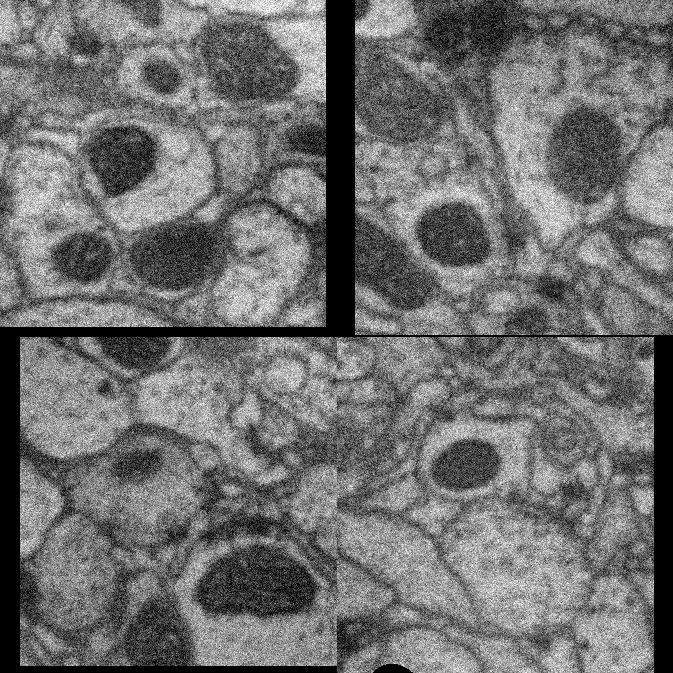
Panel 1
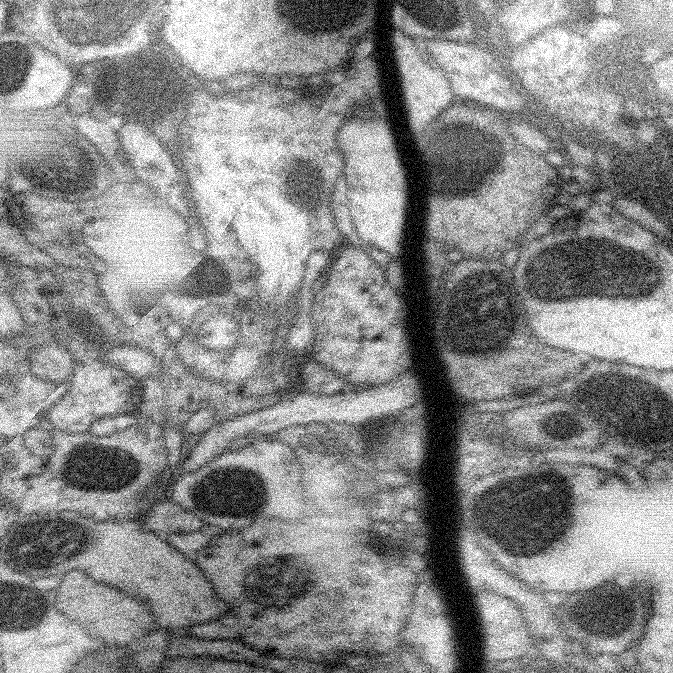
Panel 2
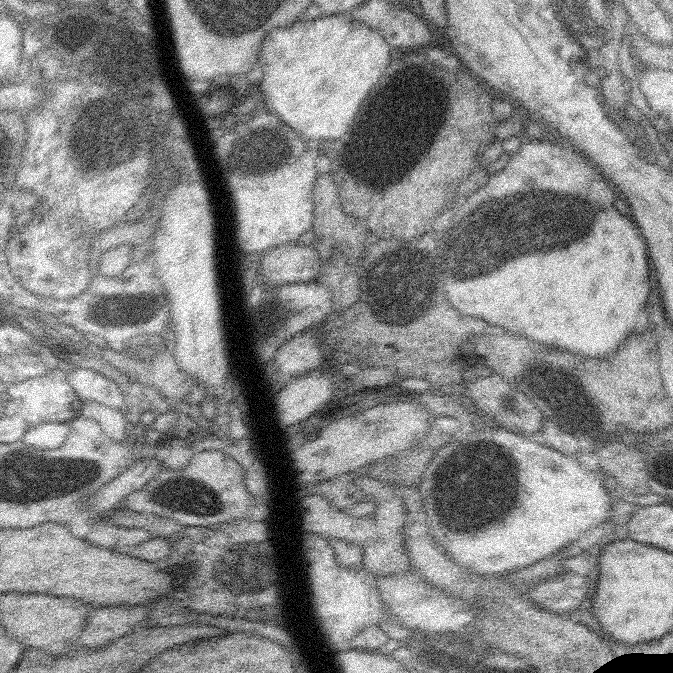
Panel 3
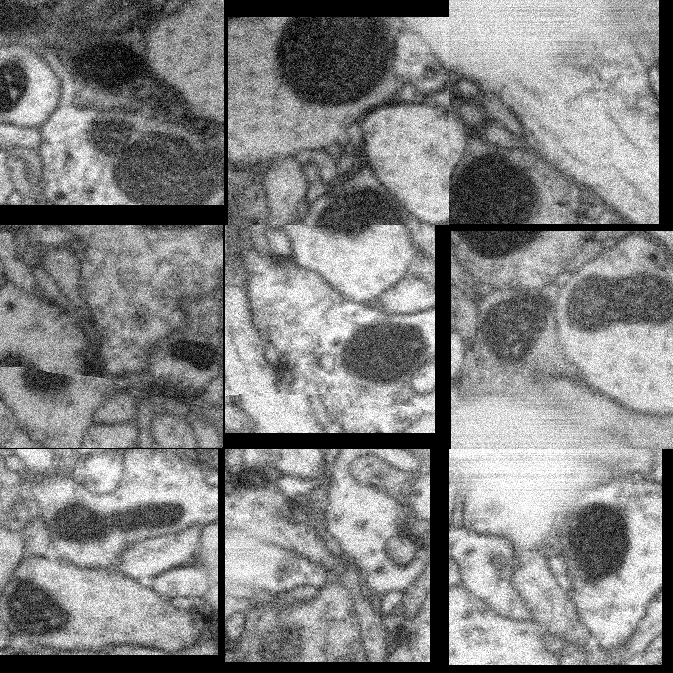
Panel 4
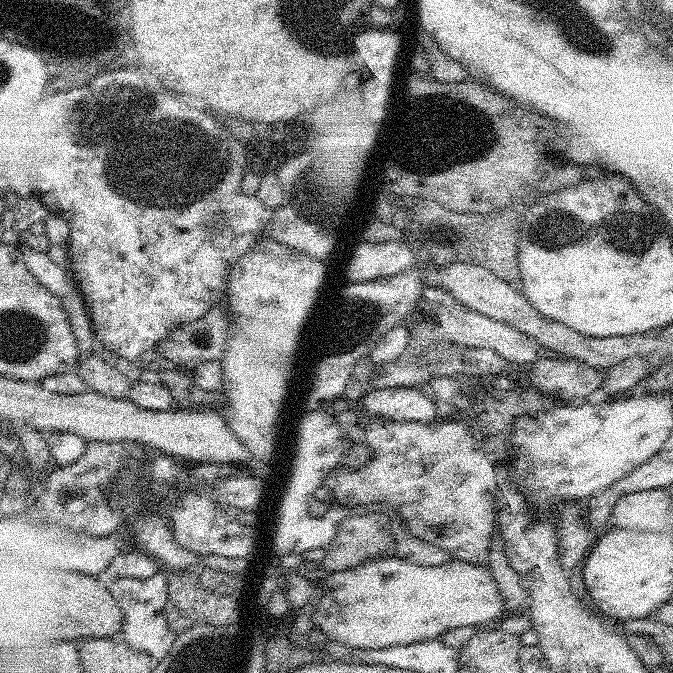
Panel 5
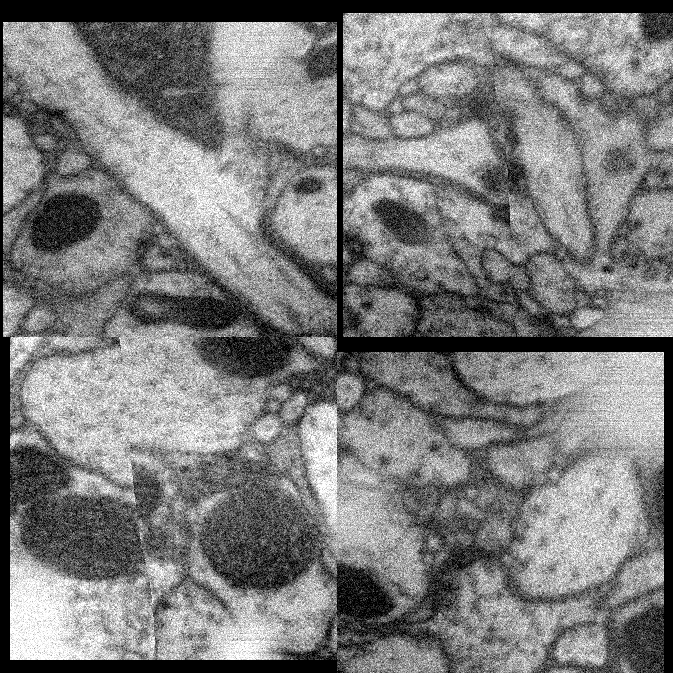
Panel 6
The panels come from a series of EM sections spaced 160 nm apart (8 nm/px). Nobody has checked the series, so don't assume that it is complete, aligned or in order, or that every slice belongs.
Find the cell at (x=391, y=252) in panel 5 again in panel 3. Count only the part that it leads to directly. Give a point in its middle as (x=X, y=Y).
(x=289, y=262)

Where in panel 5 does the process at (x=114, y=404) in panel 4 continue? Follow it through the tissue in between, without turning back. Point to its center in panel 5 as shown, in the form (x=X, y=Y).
(x=102, y=378)

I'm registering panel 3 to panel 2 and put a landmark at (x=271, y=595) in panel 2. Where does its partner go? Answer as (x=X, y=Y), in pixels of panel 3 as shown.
(x=247, y=575)

